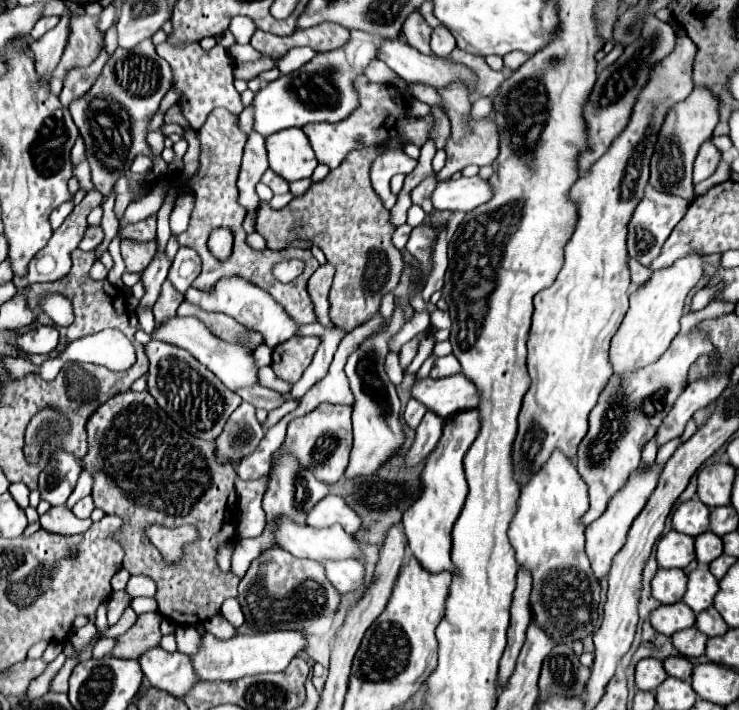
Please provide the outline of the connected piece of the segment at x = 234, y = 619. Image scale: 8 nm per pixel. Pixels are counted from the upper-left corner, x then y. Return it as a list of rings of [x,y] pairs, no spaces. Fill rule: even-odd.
[[[230,598],[222,604],[222,616],[234,626],[234,628],[240,628],[244,624],[244,614],[240,610],[240,604],[236,598]]]

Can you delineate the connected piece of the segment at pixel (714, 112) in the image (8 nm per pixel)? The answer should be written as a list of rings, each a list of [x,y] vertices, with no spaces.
[[[694,86],[692,94],[684,102],[676,102],[672,110],[668,110],[664,126],[660,128],[658,146],[654,148],[650,160],[650,184],[656,190],[664,190],[676,194],[680,198],[692,200],[694,198],[694,184],[692,184],[692,164],[698,154],[698,148],[704,140],[712,138],[714,126],[718,124],[718,102],[712,98],[710,90],[702,86]]]

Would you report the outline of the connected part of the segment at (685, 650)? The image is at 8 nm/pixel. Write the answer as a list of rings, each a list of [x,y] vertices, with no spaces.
[[[694,626],[692,628],[686,628],[686,630],[680,630],[672,636],[672,644],[676,646],[676,650],[690,658],[690,656],[700,656],[704,654],[704,648],[706,648],[706,636],[700,634],[700,630],[696,630]]]

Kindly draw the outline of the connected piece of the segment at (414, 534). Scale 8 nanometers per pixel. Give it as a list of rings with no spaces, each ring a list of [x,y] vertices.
[[[466,410],[460,414],[454,414],[446,418],[446,426],[442,432],[442,438],[436,446],[436,450],[428,456],[428,462],[422,472],[422,494],[420,498],[404,512],[402,524],[408,536],[408,546],[416,560],[422,564],[424,570],[430,574],[438,572],[450,572],[456,574],[454,562],[450,562],[450,550],[452,550],[452,526],[456,518],[462,512],[468,484],[462,468],[462,458],[468,452],[468,446],[472,446],[476,434],[480,432],[480,412],[478,410]]]

